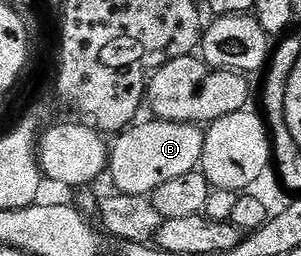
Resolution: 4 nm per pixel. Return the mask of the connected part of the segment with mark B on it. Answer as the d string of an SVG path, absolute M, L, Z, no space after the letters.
M148 119L145 125L140 124L133 124L111 142L107 172L110 177L112 173L112 181L116 184L115 192L148 197L155 189L162 187L162 183L170 183L170 179L178 179L181 175L197 172L202 159L205 134L205 130L199 124L191 121L161 121L159 119Z

